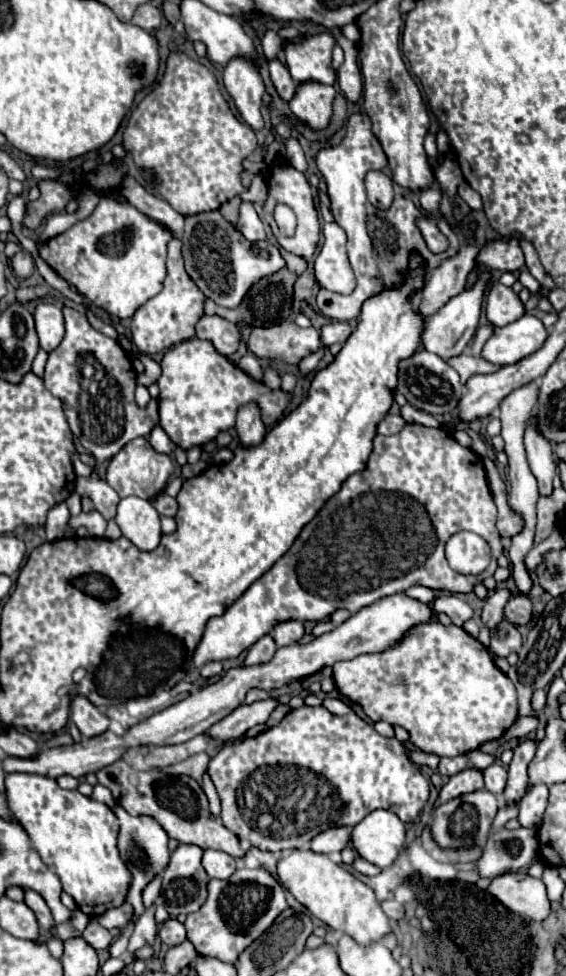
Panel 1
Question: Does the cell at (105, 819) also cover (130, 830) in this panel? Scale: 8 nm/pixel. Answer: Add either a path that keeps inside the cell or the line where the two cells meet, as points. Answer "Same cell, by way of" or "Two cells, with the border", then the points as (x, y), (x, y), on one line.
Two cells, with the border (112, 808), (120, 823), (118, 834), (119, 855), (132, 877), (126, 902)

